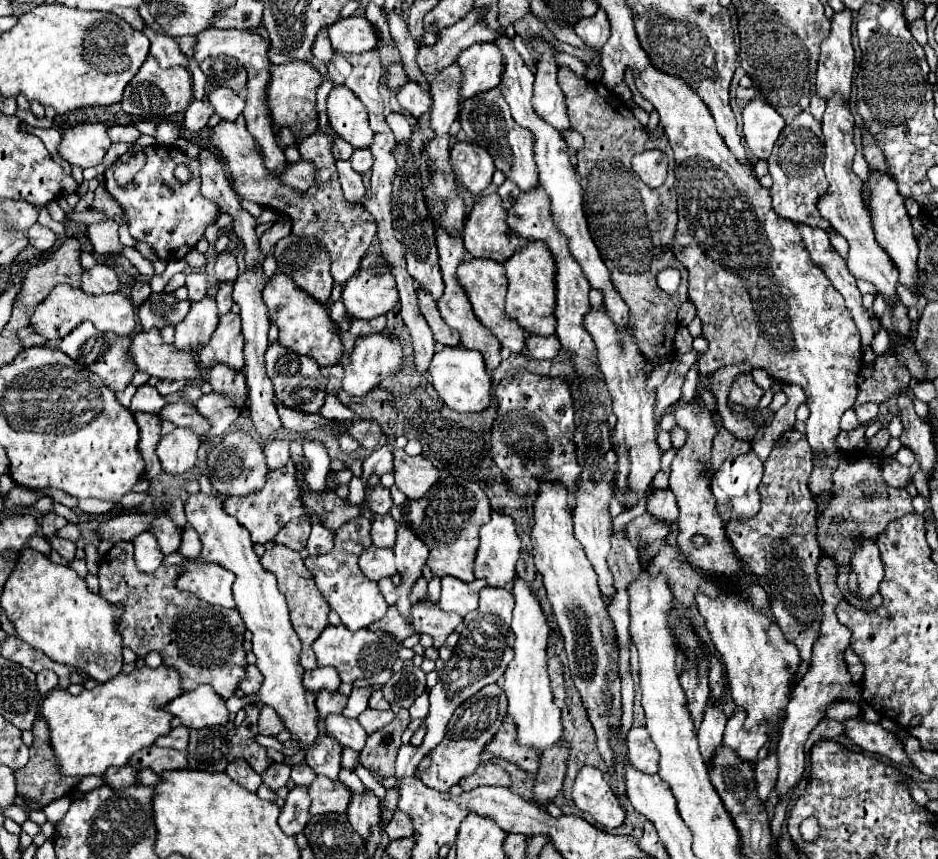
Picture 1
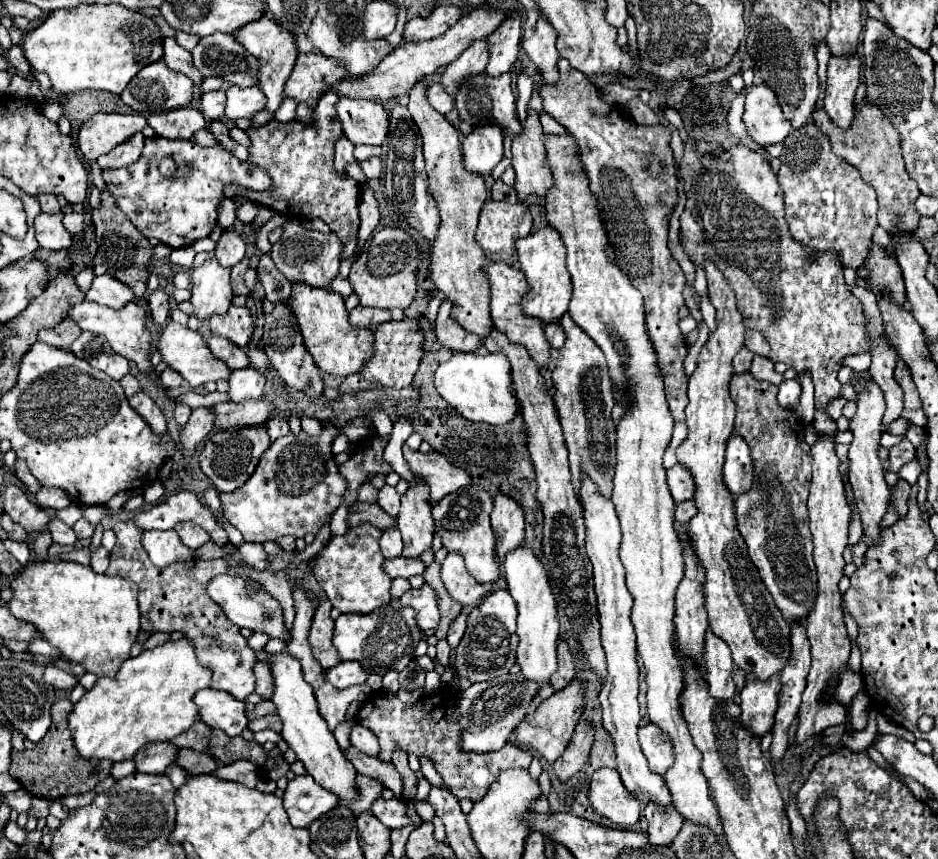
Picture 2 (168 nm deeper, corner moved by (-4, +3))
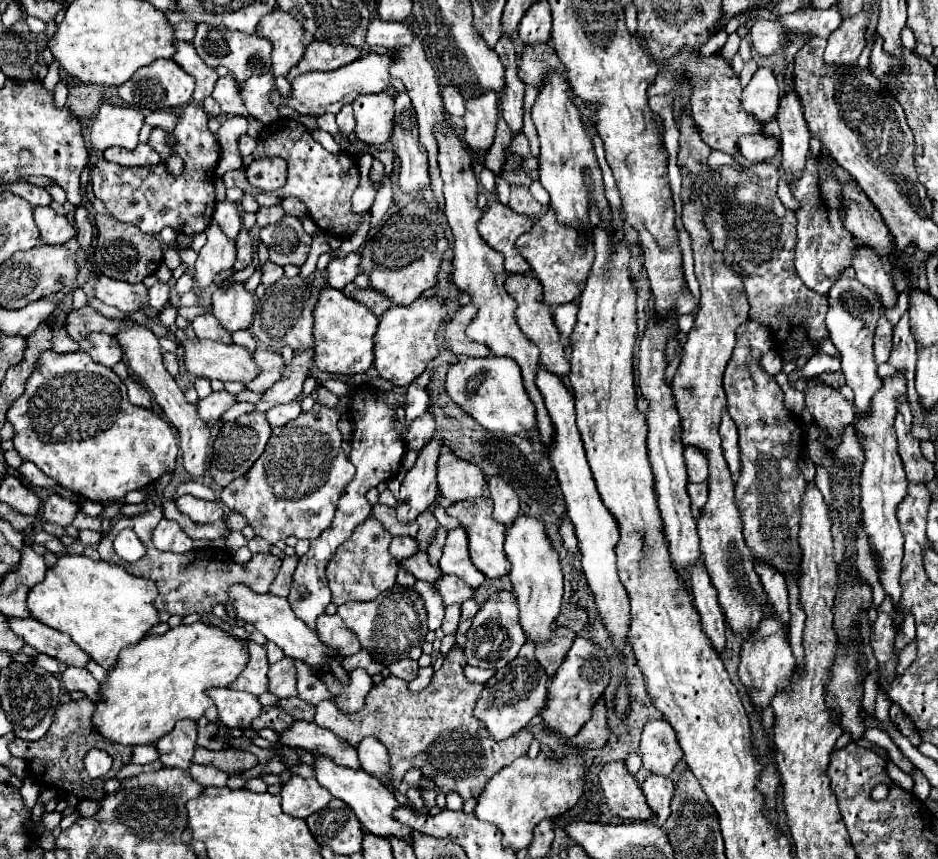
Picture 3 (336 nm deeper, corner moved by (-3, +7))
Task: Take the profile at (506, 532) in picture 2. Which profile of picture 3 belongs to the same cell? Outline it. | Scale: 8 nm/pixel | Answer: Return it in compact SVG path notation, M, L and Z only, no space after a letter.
M487 477L487 487L495 503L493 517L503 525L511 525L519 515L519 495L513 491L513 487L507 481L499 477Z

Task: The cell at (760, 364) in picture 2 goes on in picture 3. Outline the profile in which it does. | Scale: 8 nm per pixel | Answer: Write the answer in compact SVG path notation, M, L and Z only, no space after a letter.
M779 373L775 377L775 381L779 383L779 387L784 392L784 405L791 411L793 415L799 416L805 408L805 394L804 392L798 391L787 383L787 375L785 373Z

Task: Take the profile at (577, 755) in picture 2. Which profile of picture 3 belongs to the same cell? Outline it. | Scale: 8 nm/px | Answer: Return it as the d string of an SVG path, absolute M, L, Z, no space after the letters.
M599 699L593 707L591 719L581 727L581 731L571 739L571 747L577 749L599 749L607 743L611 731L607 725L607 707L605 699Z

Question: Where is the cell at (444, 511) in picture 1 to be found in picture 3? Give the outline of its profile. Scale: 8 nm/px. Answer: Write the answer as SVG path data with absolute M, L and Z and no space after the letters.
M477 497L471 501L459 501L451 507L447 507L447 513L457 517L459 523L467 529L469 533L469 553L473 565L487 577L487 579L497 579L509 573L511 563L507 561L503 553L503 525L493 519L493 501L485 497Z

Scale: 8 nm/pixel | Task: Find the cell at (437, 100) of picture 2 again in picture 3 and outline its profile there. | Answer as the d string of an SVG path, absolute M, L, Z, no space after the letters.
M445 87L443 89L443 103L445 103L445 111L453 117L461 117L465 113L465 99L463 95L459 95L459 91L455 91L455 87Z

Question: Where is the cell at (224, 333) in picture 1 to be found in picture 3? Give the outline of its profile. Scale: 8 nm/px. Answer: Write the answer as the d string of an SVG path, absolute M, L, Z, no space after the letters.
M231 283L213 291L213 315L227 331L251 327L255 313L255 295L245 289L245 283Z

